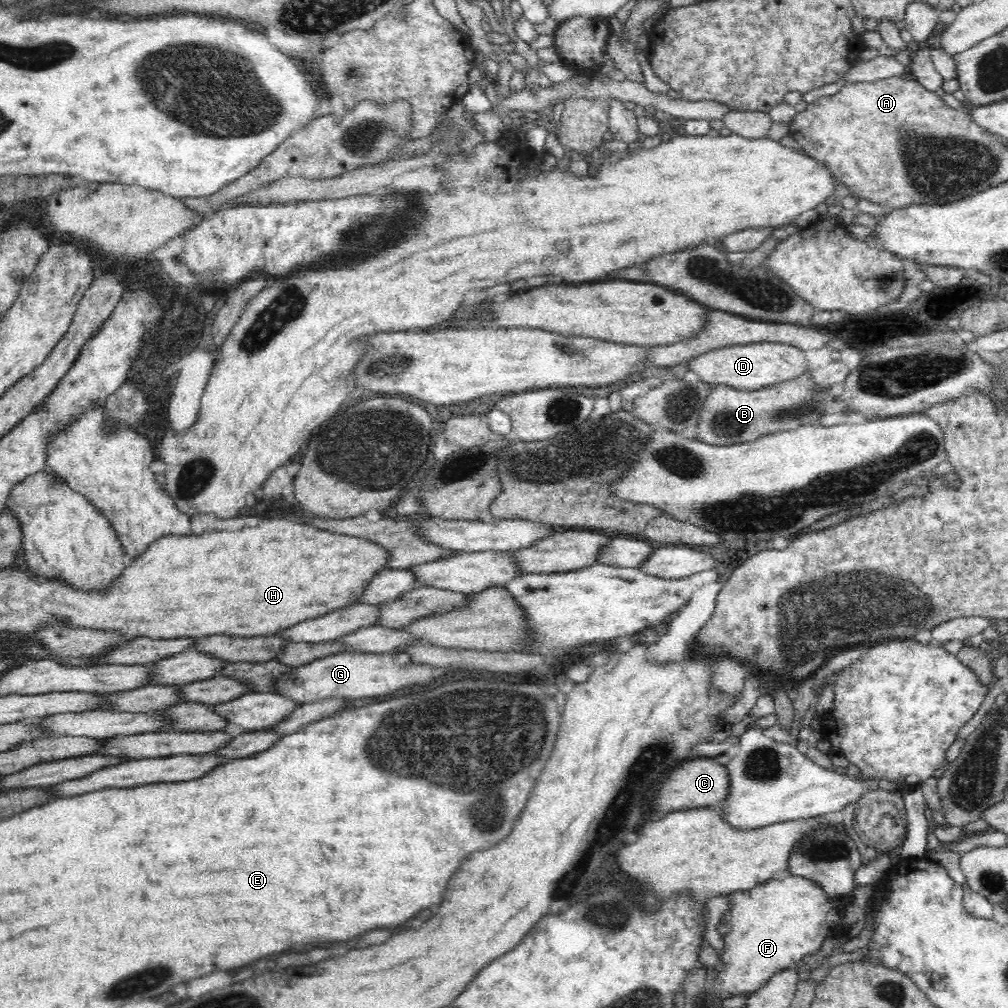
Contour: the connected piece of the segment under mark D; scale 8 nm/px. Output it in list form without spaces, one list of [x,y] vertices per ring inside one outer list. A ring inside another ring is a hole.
[[[752,343],[748,346],[732,346],[708,352],[688,363],[701,380],[711,385],[726,385],[740,391],[758,391],[776,383],[789,382],[800,378],[808,370],[808,361],[802,349],[791,344]]]

